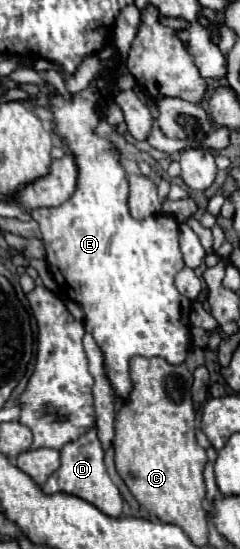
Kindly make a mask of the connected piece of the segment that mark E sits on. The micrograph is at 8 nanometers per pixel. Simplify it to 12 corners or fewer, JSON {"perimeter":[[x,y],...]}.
{"perimeter":[[115,70],[51,98],[77,192],[31,214],[125,404],[133,356],[185,362],[171,216],[133,220],[95,134]]}

